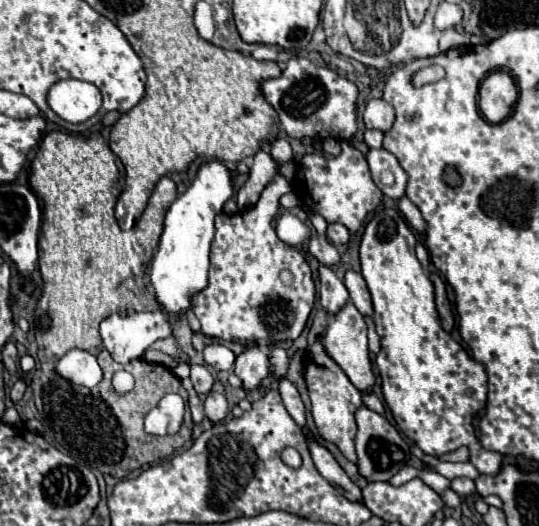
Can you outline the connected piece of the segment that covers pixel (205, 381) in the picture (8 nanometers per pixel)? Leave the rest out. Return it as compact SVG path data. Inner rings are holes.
M193 365L191 367L191 381L193 381L193 389L199 395L207 395L213 387L213 377L207 371L207 367L203 367L203 365Z

